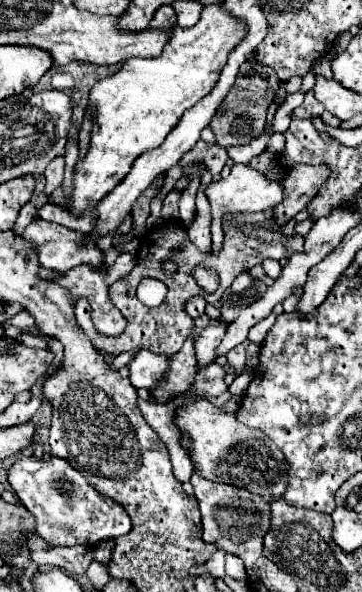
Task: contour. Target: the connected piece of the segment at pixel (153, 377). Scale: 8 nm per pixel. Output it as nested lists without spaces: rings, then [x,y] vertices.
[[[145,349],[137,353],[137,357],[129,363],[129,379],[135,389],[153,389],[169,369],[169,355],[147,353]]]

